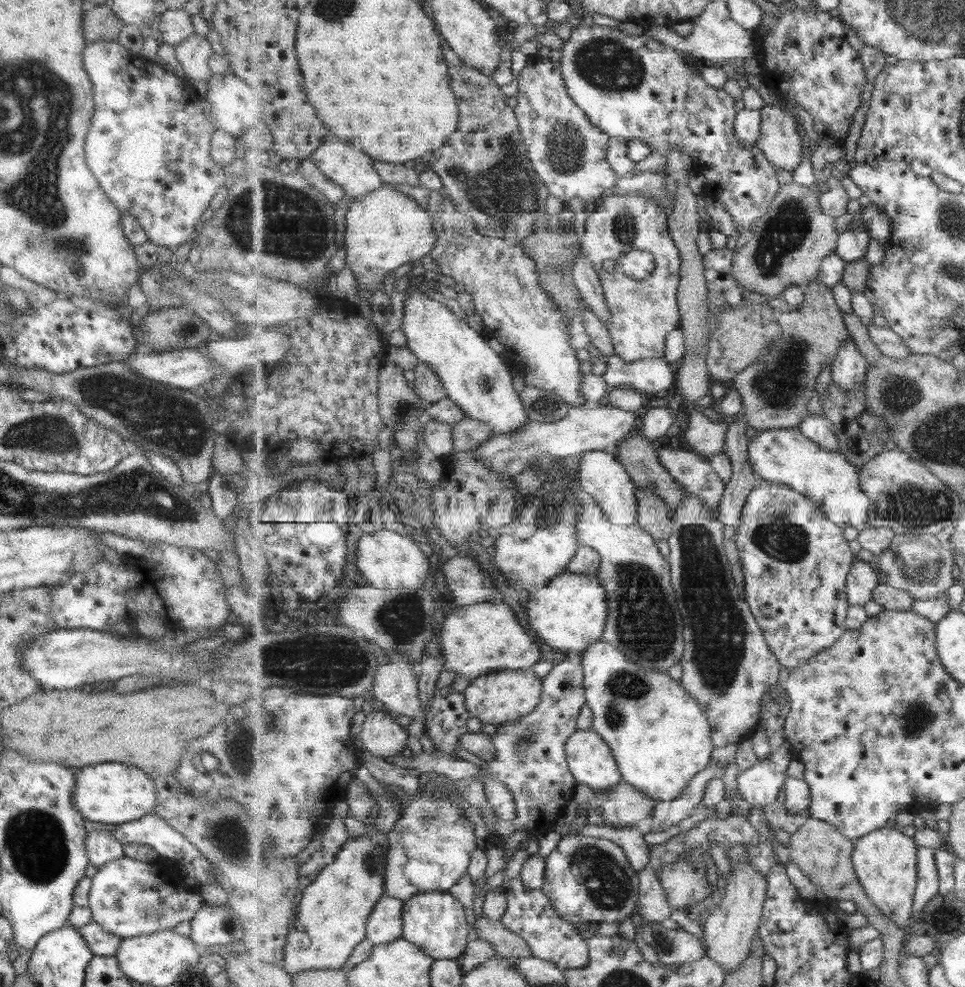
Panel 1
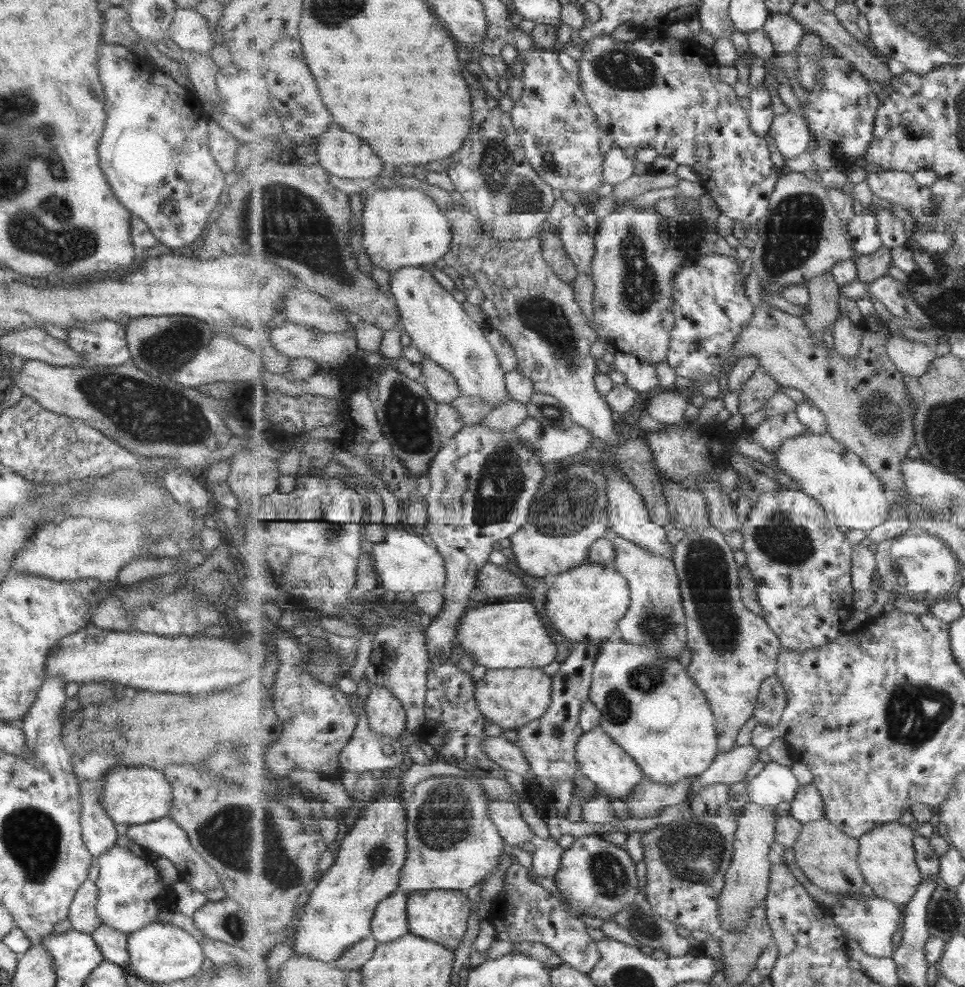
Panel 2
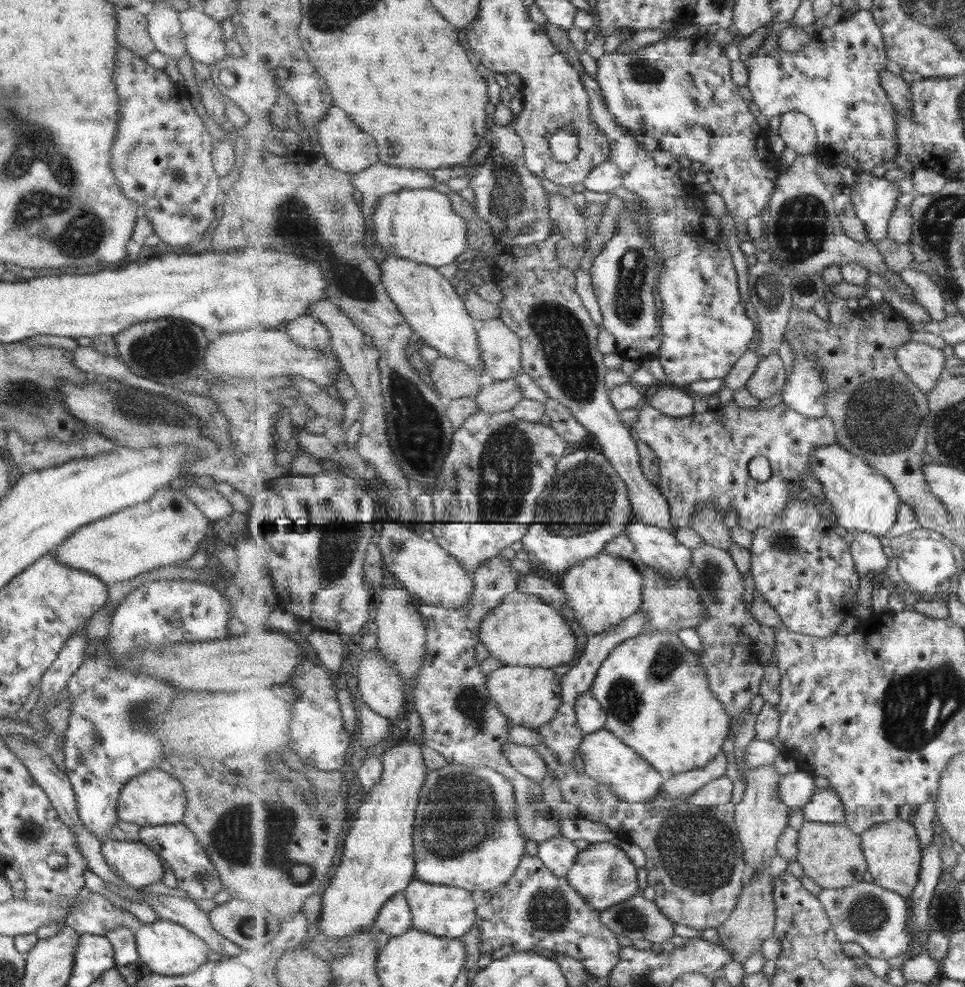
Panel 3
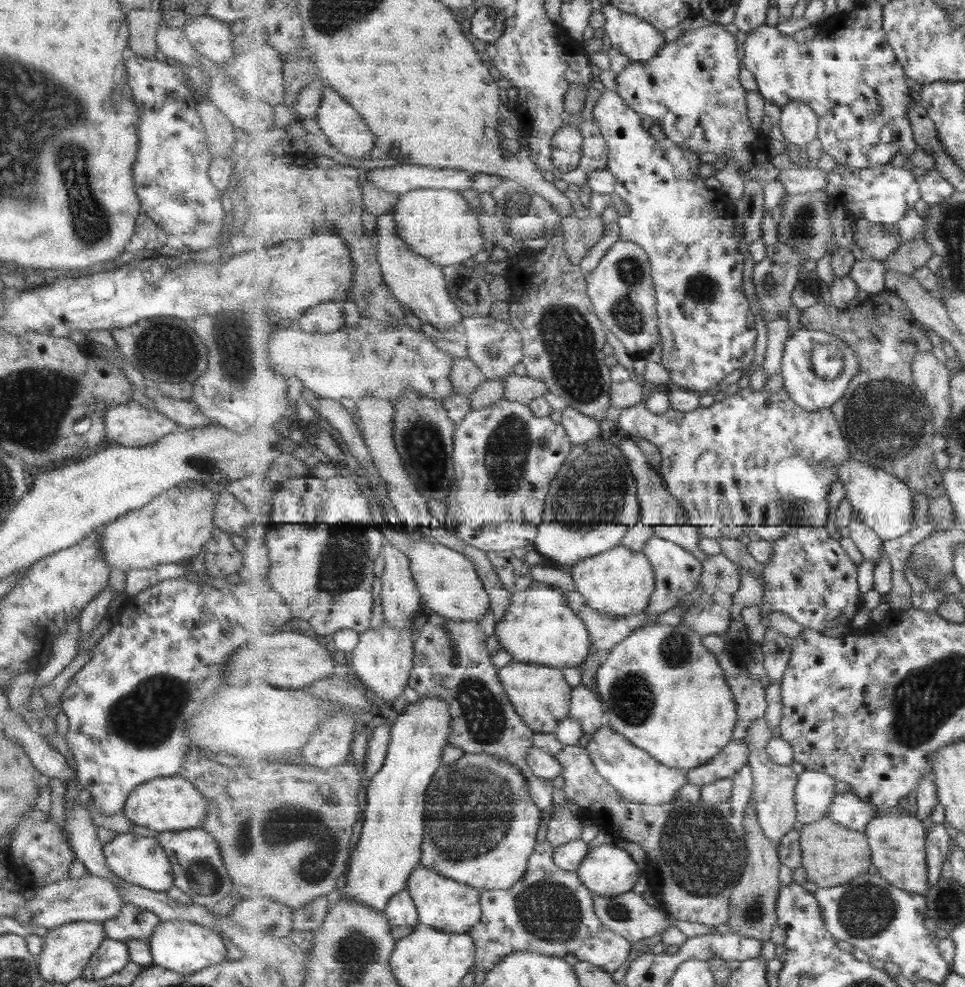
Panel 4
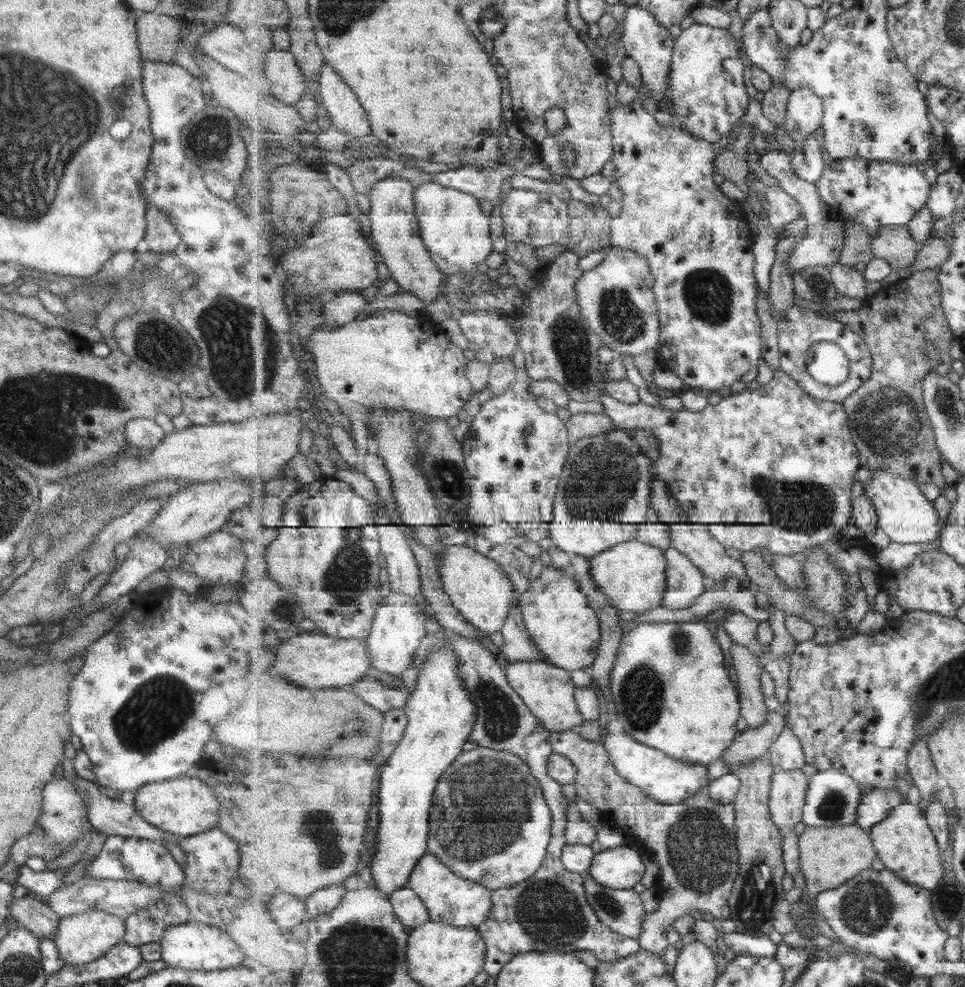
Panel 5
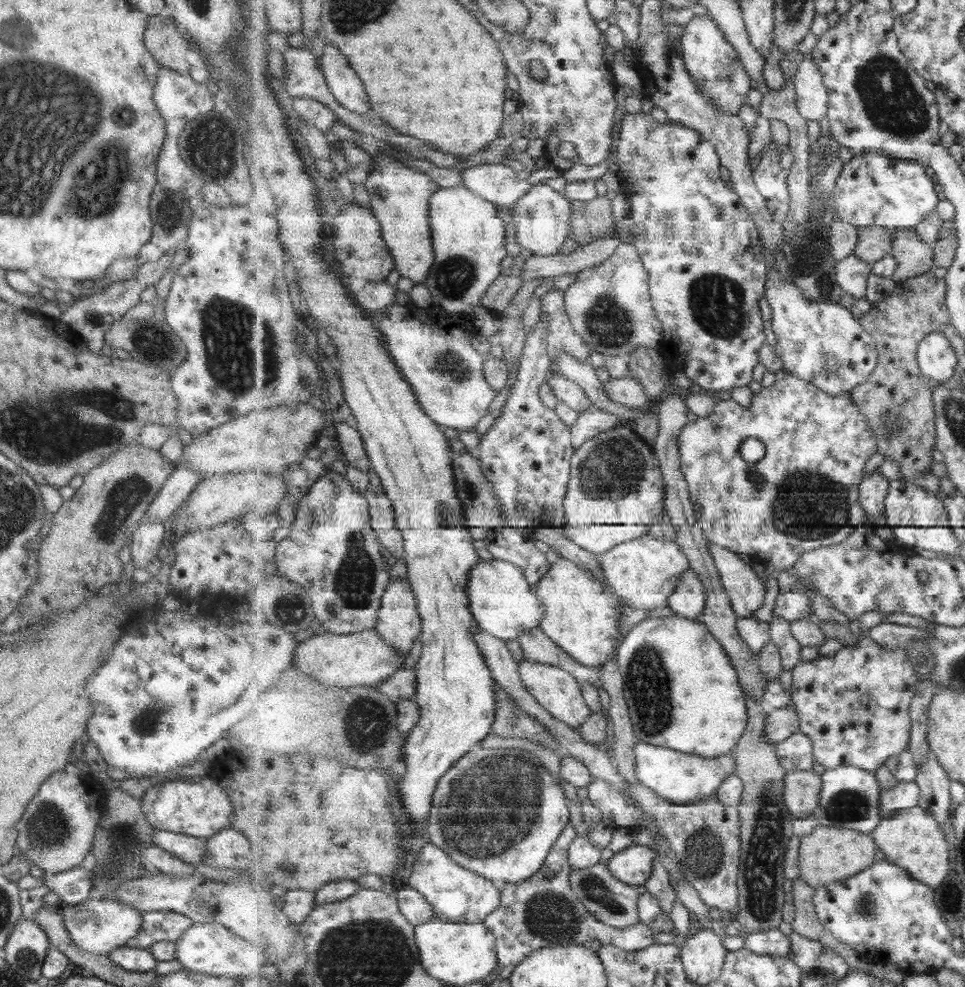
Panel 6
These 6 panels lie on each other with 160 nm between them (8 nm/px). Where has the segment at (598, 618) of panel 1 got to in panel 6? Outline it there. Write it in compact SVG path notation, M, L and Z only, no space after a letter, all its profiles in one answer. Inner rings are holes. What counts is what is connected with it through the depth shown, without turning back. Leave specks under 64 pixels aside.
M643 535L635 540L618 544L609 550L609 552L597 553L596 557L602 566L606 582L613 589L613 593L625 598L627 607L649 611L653 609L665 610L668 606L669 597L675 593L681 576L685 574L686 570L691 569L690 559L687 558L686 553L681 550L681 547L676 541L663 541L657 537L653 538L648 535Z

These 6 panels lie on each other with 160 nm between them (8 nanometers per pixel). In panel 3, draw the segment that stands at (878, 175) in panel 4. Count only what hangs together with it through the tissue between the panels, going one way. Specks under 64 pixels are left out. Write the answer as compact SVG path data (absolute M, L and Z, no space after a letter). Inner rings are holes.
M869 171L857 175L858 181L847 190L851 204L865 223L869 239L883 241L888 238L891 215L899 202L907 197L900 192L897 182L891 183L884 176L873 177Z

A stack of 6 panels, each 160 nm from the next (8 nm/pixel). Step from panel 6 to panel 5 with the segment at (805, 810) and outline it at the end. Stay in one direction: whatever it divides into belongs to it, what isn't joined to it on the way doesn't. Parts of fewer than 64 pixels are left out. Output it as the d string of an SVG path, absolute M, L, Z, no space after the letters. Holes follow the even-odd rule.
M777 770L770 792L771 818L783 831L790 831L803 818L810 777L803 770Z

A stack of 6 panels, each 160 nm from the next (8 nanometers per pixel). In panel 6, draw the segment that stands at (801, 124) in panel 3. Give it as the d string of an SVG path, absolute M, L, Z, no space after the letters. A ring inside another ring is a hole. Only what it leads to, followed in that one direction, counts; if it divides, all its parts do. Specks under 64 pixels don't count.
M805 55L794 78L799 113L811 121L822 121L828 116L830 95L822 70L812 55Z

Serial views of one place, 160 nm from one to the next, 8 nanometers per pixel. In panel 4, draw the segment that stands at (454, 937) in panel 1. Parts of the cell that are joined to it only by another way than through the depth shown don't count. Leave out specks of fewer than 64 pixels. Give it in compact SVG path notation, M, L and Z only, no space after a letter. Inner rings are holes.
M423 866L411 873L407 889L418 906L421 924L433 926L441 931L465 934L482 921L482 903L480 902L482 889L441 876Z

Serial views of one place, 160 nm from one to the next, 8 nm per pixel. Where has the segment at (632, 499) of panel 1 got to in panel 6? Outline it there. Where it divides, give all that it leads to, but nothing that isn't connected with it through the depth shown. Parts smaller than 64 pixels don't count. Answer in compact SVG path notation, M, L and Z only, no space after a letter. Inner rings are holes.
M692 569L681 576L675 593L669 597L668 607L676 615L698 619L707 608L706 588Z

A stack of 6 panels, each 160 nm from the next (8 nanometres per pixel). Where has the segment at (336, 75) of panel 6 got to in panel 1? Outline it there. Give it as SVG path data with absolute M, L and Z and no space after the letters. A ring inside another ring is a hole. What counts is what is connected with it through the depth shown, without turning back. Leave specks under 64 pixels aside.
M329 134L310 160L333 182L340 184L353 200L375 192L385 183L375 169L375 160L360 147L341 141L337 134Z

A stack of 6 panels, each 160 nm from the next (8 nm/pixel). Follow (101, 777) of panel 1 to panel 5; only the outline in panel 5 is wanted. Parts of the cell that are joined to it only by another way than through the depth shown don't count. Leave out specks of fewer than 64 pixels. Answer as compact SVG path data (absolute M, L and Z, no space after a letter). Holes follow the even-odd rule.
M181 776L140 786L134 794L134 809L151 826L174 837L188 837L216 826L219 803L209 786L193 776Z

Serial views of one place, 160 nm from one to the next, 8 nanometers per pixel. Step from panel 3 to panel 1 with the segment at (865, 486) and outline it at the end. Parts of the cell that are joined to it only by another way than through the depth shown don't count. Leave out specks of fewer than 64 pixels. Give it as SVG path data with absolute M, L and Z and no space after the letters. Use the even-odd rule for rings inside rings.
M800 428L793 429L768 429L759 432L748 443L749 462L754 472L759 474L761 480L788 485L793 490L807 495L817 503L828 517L841 526L853 526L858 530L867 527L871 508L871 499L863 492L860 483L860 467L847 460L839 450L823 450L814 440L807 438Z

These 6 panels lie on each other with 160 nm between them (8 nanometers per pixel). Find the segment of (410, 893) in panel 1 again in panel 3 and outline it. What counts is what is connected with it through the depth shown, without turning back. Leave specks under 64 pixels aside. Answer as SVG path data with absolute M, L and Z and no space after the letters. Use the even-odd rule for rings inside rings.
M447 764L445 767L429 772L421 789L420 801L416 810L414 845L415 859L417 862L415 878L423 882L430 882L431 884L457 886L471 891L482 890L483 892L497 889L498 886L507 884L515 874L515 871L518 870L519 864L523 861L525 856L525 844L527 844L527 839L529 839L524 835L520 822L517 820L517 805L519 804L516 801L514 786L510 783L510 780L507 780L506 776L503 776L503 774L492 768L468 768L465 765Z

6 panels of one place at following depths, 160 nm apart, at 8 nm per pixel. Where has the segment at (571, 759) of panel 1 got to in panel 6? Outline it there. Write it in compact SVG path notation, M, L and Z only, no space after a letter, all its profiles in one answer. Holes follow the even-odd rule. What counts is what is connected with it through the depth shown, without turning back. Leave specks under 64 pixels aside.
M639 741L634 746L637 778L642 785L651 786L664 799L687 805L713 797L729 775L736 772L736 757L725 754L705 758L696 754L685 754L665 746L657 746Z

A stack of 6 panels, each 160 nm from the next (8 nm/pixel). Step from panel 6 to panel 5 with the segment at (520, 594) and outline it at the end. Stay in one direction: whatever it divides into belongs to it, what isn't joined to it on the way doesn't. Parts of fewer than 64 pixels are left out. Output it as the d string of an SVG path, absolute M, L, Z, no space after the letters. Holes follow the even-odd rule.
M447 545L440 554L438 565L444 590L453 600L453 605L479 630L489 634L499 632L507 624L511 610L520 608L521 595L517 593L513 579L509 579L509 573L474 547Z

